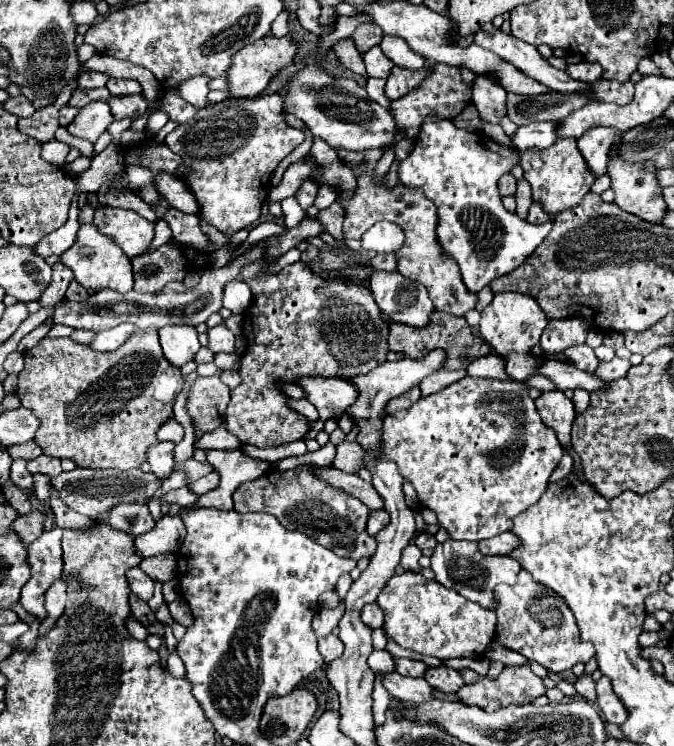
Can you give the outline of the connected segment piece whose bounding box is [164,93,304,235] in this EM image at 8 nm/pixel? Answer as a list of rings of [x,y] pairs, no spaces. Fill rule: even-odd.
[[[272,93],[272,95],[260,95],[256,99],[232,99],[232,101],[226,99],[208,105],[200,109],[196,117],[192,117],[192,121],[182,123],[172,133],[168,133],[164,145],[174,153],[178,153],[184,165],[190,169],[188,177],[184,177],[184,183],[196,195],[202,213],[200,217],[210,225],[216,225],[216,229],[232,235],[234,231],[244,229],[258,221],[260,207],[266,201],[270,191],[270,177],[274,169],[302,141],[304,141],[304,133],[292,129],[284,121],[284,117],[280,117],[280,95]]]

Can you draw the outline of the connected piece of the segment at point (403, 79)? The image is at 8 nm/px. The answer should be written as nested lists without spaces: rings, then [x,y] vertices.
[[[394,65],[394,69],[390,71],[388,79],[386,79],[386,97],[390,101],[394,99],[400,99],[404,95],[408,95],[410,91],[414,91],[416,87],[420,87],[420,83],[432,73],[432,65],[424,65],[422,69],[418,71],[412,71],[412,69],[404,69],[404,67],[398,67]]]

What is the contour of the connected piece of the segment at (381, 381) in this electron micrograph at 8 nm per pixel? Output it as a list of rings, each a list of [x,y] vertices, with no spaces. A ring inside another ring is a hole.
[[[434,349],[430,351],[424,359],[400,359],[400,361],[386,361],[384,365],[376,367],[374,371],[360,375],[356,379],[352,379],[352,383],[358,387],[360,397],[356,399],[356,403],[352,407],[348,407],[348,413],[360,423],[360,435],[358,435],[358,443],[364,449],[376,449],[380,443],[380,419],[384,415],[384,405],[392,399],[398,397],[406,391],[410,391],[412,387],[420,385],[420,381],[436,371],[440,371],[444,367],[446,361],[446,351],[444,349]]]

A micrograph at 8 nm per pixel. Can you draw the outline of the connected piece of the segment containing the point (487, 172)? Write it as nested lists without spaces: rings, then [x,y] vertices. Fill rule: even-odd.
[[[428,115],[424,119],[412,153],[398,165],[398,181],[406,189],[422,189],[424,195],[436,205],[438,243],[450,259],[456,259],[468,291],[478,293],[492,279],[502,277],[522,265],[524,259],[550,233],[550,221],[534,225],[502,207],[498,179],[518,165],[518,159],[524,151],[554,145],[558,141],[558,123],[534,121],[522,125],[512,135],[510,147],[500,145],[478,131],[459,128],[451,120],[436,121],[433,116],[436,115]],[[436,133],[438,135],[434,135]]]

